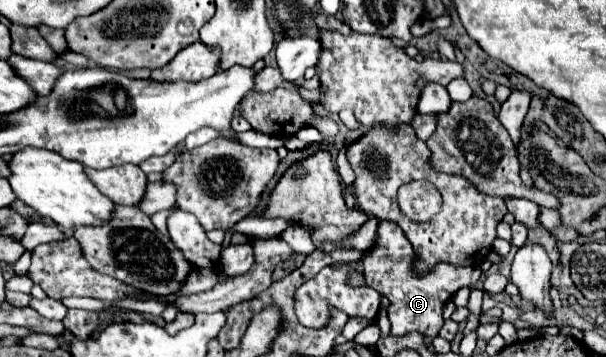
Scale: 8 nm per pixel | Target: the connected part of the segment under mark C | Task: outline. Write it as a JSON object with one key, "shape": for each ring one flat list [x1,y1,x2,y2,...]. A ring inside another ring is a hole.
{"shape":[[378,220,378,242,370,250,364,250,362,256,362,274,366,278,366,284,374,290,378,290,382,296,390,300,388,318,392,324,392,334,402,336,408,332,420,332,424,336,436,338,444,318,442,318,442,306,454,296,456,290,462,286,474,286,474,282,480,278,482,270,478,266,450,266,450,264,438,264,428,274,414,274,412,270,412,246,406,240,402,228,390,220]]}

